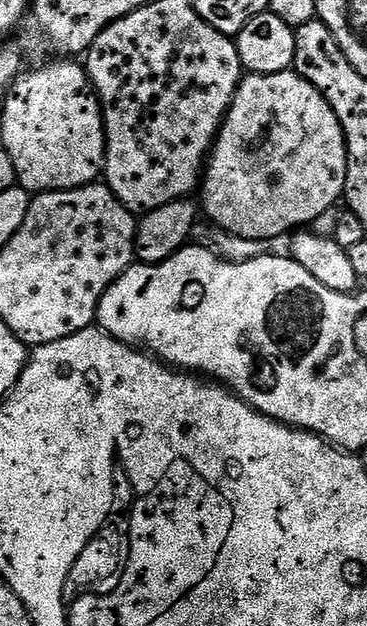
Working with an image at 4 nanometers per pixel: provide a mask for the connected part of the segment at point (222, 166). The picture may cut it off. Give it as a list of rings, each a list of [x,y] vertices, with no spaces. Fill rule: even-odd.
[[[295,72],[282,74],[248,74],[241,77],[240,86],[228,110],[224,123],[220,125],[220,133],[212,143],[211,151],[206,159],[202,181],[198,187],[198,202],[211,225],[222,228],[226,232],[234,232],[234,236],[246,236],[246,240],[266,240],[267,238],[283,239],[289,232],[297,228],[307,227],[315,218],[329,213],[332,205],[341,201],[346,172],[348,171],[348,149],[344,143],[344,133],[338,124],[338,116],[330,108],[330,104],[320,95],[318,88],[314,88],[305,78]]]

